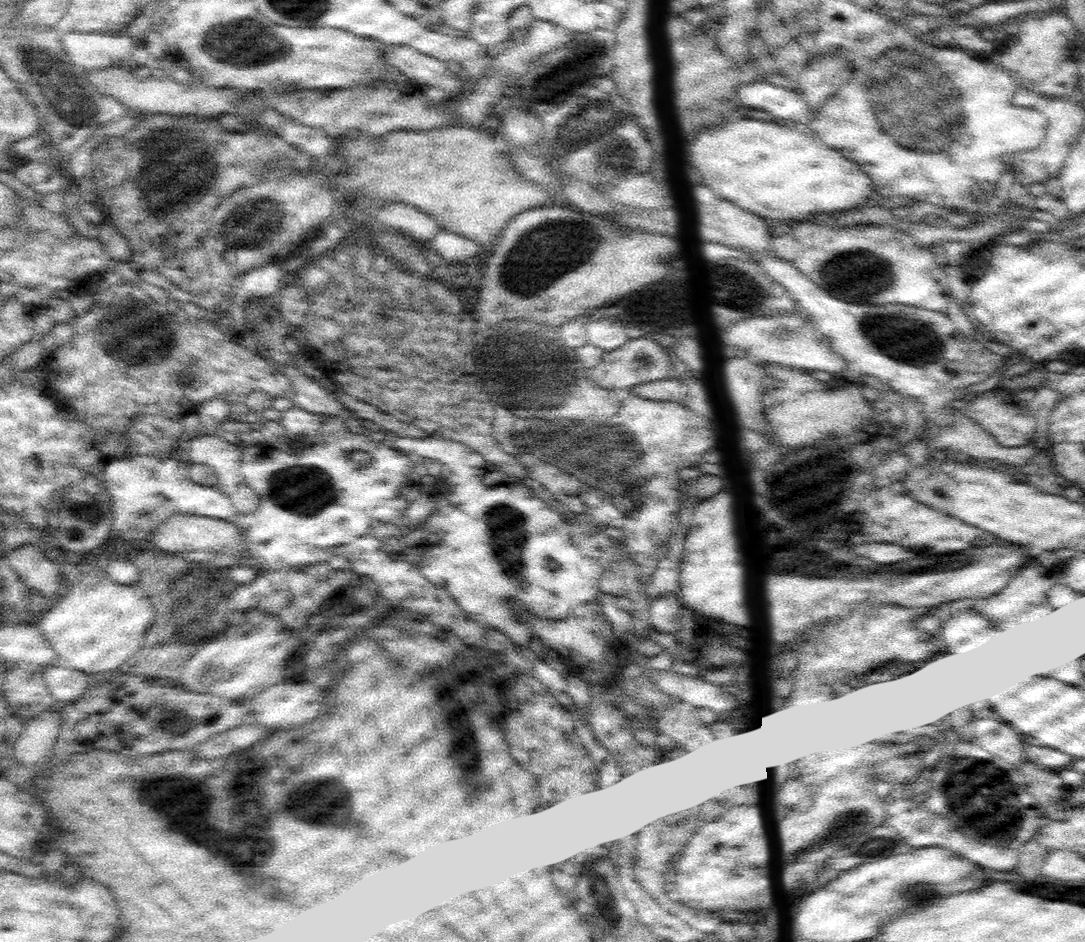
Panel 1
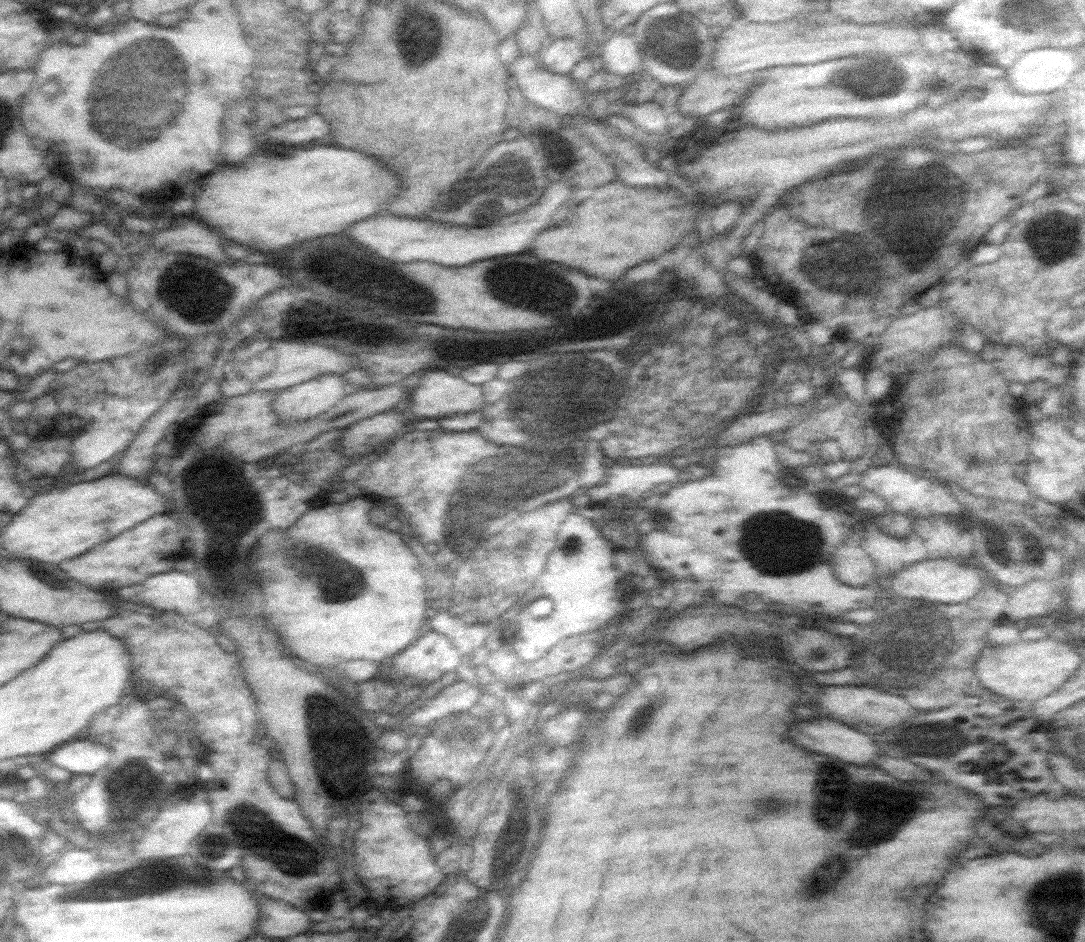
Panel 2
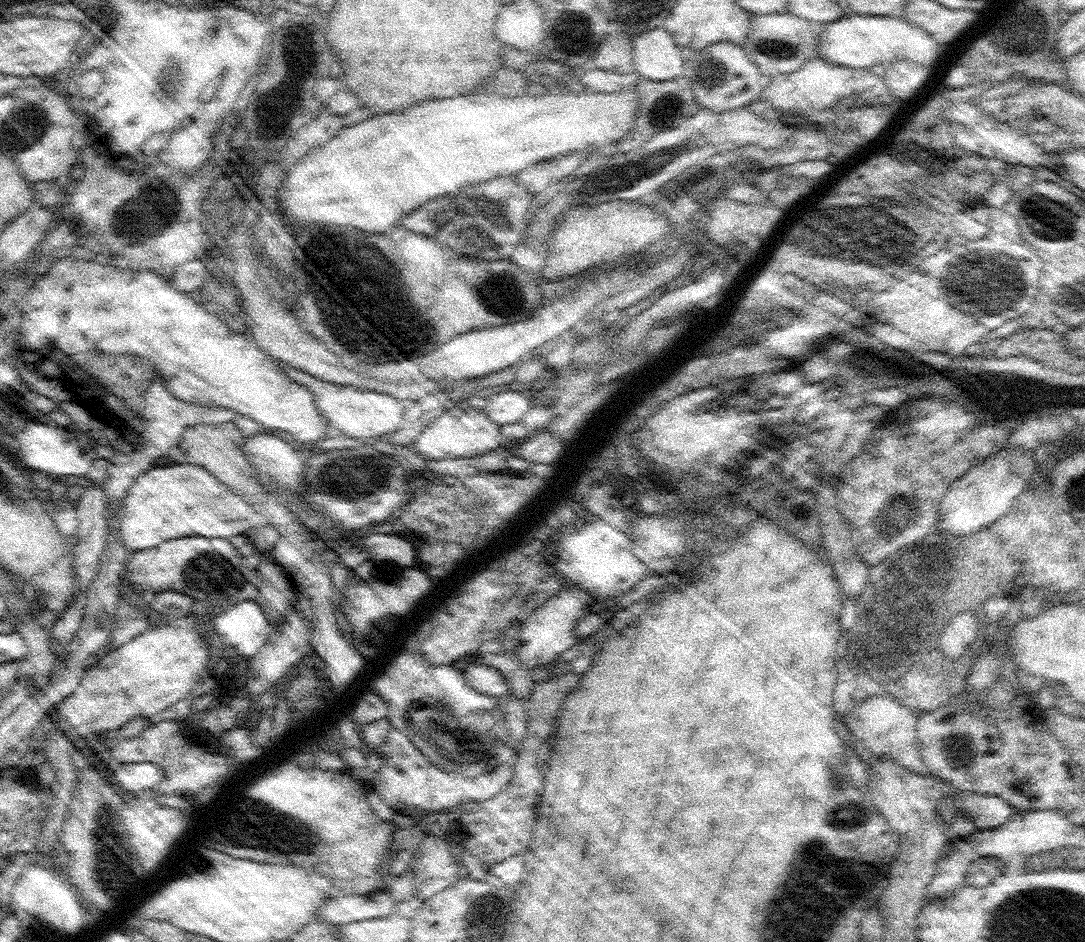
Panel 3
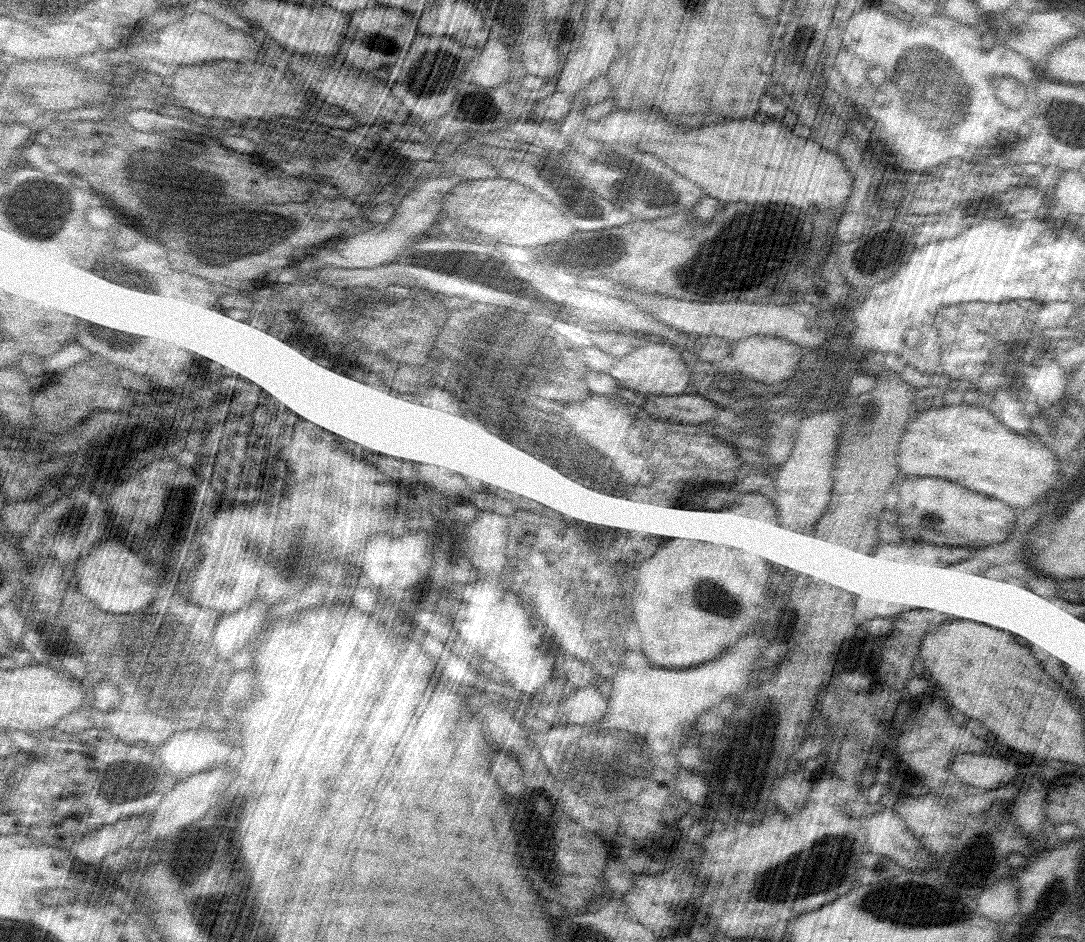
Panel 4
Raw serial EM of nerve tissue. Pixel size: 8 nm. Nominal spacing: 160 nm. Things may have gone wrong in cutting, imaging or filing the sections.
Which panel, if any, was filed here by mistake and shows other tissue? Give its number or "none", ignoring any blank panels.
none

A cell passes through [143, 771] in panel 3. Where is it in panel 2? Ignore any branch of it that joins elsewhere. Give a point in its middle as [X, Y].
[82, 758]

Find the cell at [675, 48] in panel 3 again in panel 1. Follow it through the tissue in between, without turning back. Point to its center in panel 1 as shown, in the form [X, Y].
[457, 13]

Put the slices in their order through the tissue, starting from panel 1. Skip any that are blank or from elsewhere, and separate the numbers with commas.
1, 2, 4, 3

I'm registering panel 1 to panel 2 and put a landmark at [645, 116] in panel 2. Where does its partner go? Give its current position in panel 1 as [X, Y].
[443, 62]

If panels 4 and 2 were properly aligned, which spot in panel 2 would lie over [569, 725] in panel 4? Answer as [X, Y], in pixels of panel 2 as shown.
[495, 700]

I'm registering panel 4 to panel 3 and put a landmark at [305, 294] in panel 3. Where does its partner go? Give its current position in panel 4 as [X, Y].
[804, 252]

